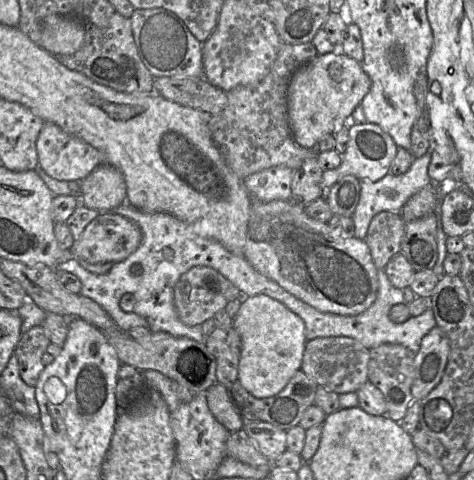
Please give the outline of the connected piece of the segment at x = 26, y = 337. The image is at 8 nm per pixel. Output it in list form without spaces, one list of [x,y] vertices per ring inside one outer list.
[[[42,325],[34,326],[22,334],[15,349],[15,355],[21,378],[27,385],[34,387],[37,384],[45,367],[42,356],[50,343]]]

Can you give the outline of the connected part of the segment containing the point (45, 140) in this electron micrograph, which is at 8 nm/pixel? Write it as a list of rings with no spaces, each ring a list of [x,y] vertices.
[[[50,121],[43,122],[36,140],[36,151],[40,168],[51,178],[60,181],[80,182],[103,163],[103,155],[98,149]]]

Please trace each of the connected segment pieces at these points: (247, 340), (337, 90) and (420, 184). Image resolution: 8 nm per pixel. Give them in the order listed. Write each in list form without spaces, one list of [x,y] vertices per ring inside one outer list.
[[[258,294],[242,296],[233,328],[241,340],[237,380],[255,398],[279,393],[301,367],[306,344],[303,320],[278,300]]]
[[[342,52],[317,55],[301,66],[292,76],[287,92],[287,115],[294,141],[303,148],[316,149],[326,135],[333,135],[351,119],[354,109],[361,103],[371,88],[371,80],[362,69],[361,63]]]
[[[429,139],[429,143],[430,145],[427,152],[419,158],[414,158],[412,165],[405,173],[401,175],[392,175],[388,173],[377,182],[361,180],[360,199],[352,215],[355,226],[354,237],[364,240],[370,222],[375,215],[383,211],[400,213],[402,207],[411,196],[432,183],[428,174],[428,167],[431,161],[431,154],[436,148],[436,142]]]

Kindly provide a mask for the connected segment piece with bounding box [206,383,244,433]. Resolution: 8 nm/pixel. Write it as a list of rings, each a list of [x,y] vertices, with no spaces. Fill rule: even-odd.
[[[213,384],[206,390],[206,399],[213,416],[230,433],[243,428],[244,419],[225,386]]]

